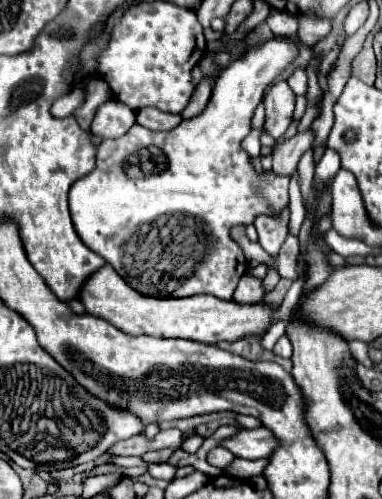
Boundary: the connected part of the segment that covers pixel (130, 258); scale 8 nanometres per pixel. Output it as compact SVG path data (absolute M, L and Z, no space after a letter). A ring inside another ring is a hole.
M276 36L272 40L266 40L258 46L250 46L244 56L232 60L216 78L214 88L212 88L212 96L208 106L204 108L202 114L190 118L190 120L182 120L174 130L170 132L154 132L148 130L140 124L134 124L134 128L130 128L126 132L126 136L122 136L120 140L102 140L98 146L98 154L96 154L96 170L92 170L88 176L84 176L80 182L72 184L70 188L70 216L74 222L74 228L80 236L80 240L94 250L96 254L100 254L134 290L138 290L144 296L154 296L154 298L184 298L184 296L194 296L194 294L212 294L216 298L222 300L232 300L232 294L236 290L236 284L240 280L240 276L248 270L248 264L244 260L242 249L232 238L230 238L230 228L234 224L252 224L252 220L258 214L268 214L268 202L270 202L270 214L272 212L282 212L284 206L288 206L288 178L286 176L276 176L274 172L266 172L262 176L258 176L250 164L250 156L240 148L240 142L244 140L244 136L250 132L250 118L254 114L254 108L258 106L258 102L264 98L264 92L270 84L274 84L274 80L296 60L298 56L298 38L286 38L286 36ZM196 220L202 222L204 230L208 234L212 234L214 238L214 248L204 256L204 248L208 248L208 236L204 236L204 232L200 232L200 224L196 224Z

